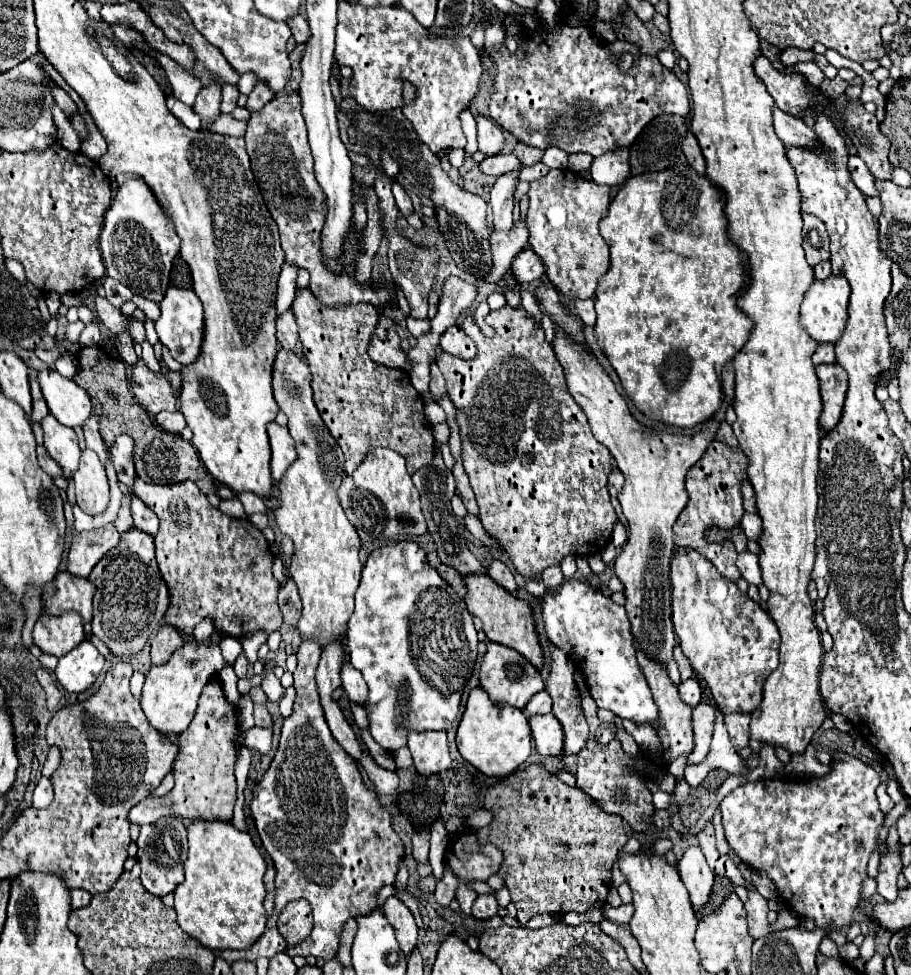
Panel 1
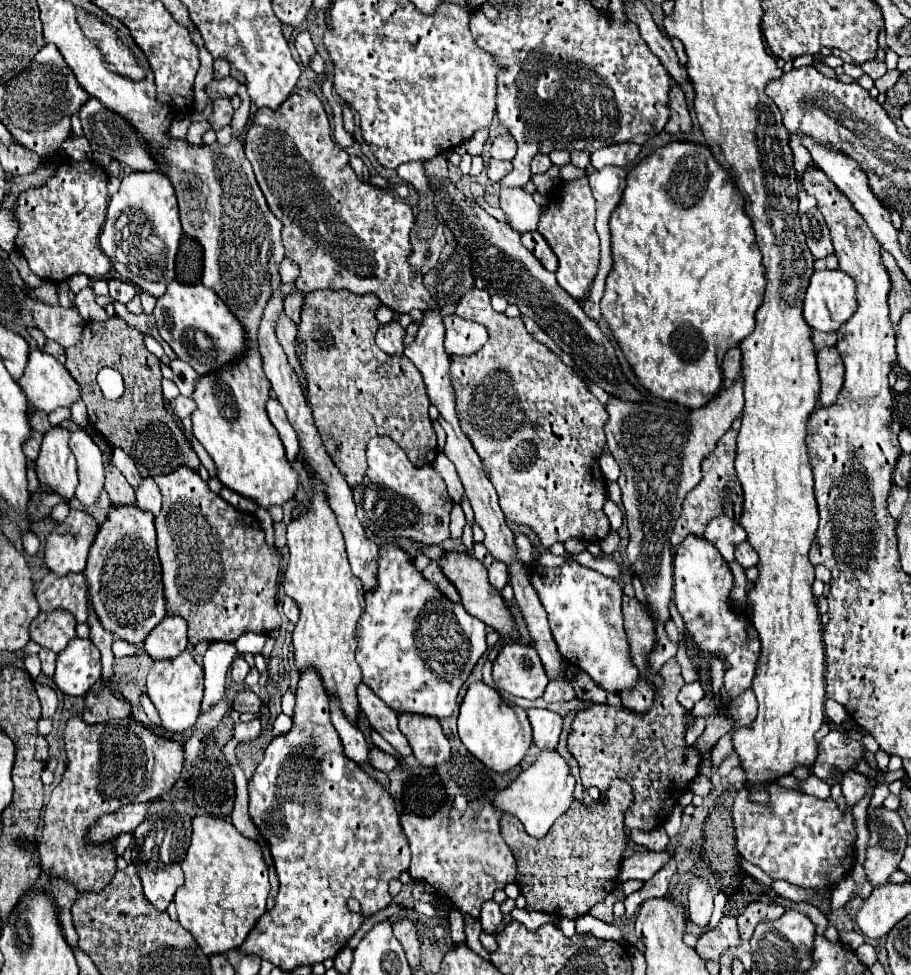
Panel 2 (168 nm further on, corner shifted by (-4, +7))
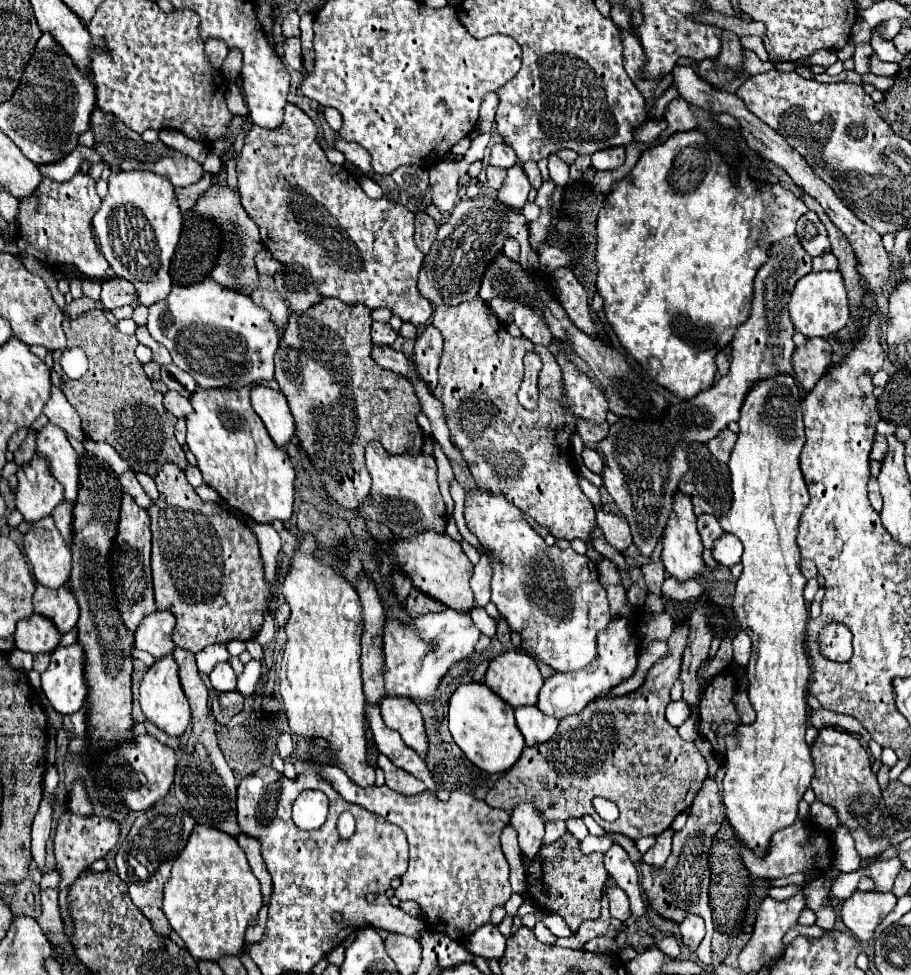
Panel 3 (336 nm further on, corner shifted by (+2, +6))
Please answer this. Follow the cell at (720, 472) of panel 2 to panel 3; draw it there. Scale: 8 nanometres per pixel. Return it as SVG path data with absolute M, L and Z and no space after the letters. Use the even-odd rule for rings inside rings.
M724 428L716 438L712 438L712 442L708 442L708 450L712 452L712 456L714 456L718 462L728 464L734 444L736 444L736 434L730 432L728 428Z

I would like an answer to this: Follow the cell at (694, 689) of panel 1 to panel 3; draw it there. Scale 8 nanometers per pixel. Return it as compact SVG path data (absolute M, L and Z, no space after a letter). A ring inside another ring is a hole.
M676 700L676 702L670 702L666 706L666 720L672 722L672 726L680 726L686 718L690 716L690 706L684 702L684 700Z

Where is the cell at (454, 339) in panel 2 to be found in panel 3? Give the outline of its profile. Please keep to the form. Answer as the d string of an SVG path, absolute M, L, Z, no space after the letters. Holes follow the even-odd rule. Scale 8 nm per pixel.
M428 324L422 334L416 340L414 346L414 360L416 366L420 370L420 376L428 382L428 386L436 386L438 376L438 362L440 362L440 354L444 350L444 338L440 338L440 330L436 330L436 326Z

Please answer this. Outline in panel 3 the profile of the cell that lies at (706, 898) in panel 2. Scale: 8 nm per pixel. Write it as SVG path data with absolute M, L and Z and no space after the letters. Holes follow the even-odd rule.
M688 914L684 918L684 922L680 924L680 932L682 932L682 940L684 944L688 944L692 950L698 948L698 944L702 942L706 930L704 930L704 920L698 914Z

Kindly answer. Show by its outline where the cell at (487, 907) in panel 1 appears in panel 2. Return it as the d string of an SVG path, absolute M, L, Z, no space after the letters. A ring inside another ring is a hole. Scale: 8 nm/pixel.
M486 901L486 905L482 905L482 913L480 913L480 923L482 923L482 931L496 935L498 927L502 923L502 913L500 913L500 905L494 901Z

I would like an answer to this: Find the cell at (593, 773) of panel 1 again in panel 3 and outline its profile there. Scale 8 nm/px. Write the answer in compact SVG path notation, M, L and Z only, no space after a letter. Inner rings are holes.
M688 624L674 630L672 638L668 640L670 654L666 658L660 658L648 670L646 680L638 690L626 696L600 698L590 702L580 714L570 714L562 718L556 734L548 742L524 748L518 762L510 770L506 770L494 784L494 788L486 794L486 802L494 808L512 812L514 804L532 798L536 806L542 810L544 822L590 814L606 832L620 832L632 840L662 834L672 824L672 820L692 804L696 792L702 786L702 780L708 776L706 760L702 758L698 748L692 742L682 740L678 736L678 730L670 722L666 722L664 716L666 704L670 702L670 688L680 674L686 638L688 638ZM594 796L612 800L620 808L620 818L614 822L602 820L592 806Z

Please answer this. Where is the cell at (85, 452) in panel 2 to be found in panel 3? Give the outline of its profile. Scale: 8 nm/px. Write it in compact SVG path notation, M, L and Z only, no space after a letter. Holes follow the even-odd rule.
M46 424L38 432L38 454L50 458L50 470L54 478L64 486L66 500L74 502L80 488L80 456L72 448L68 434L54 426Z

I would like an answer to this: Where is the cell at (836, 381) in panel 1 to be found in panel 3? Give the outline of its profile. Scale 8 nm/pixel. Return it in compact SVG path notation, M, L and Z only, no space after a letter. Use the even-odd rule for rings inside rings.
M812 338L804 346L796 348L792 356L792 366L796 380L802 384L804 392L810 392L818 380L824 376L832 362L832 346L826 338Z

